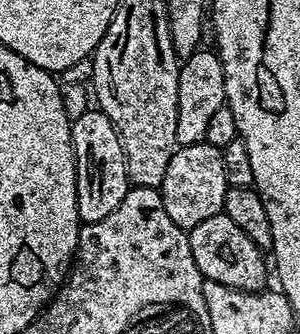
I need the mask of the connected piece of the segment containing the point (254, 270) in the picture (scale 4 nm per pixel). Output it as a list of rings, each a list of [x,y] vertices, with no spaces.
[[[223,212],[213,215],[213,219],[205,219],[205,223],[197,223],[197,227],[189,230],[189,236],[193,259],[206,280],[225,283],[234,289],[244,289],[246,293],[254,293],[266,286],[263,284],[267,281],[269,261],[263,258],[266,257],[264,250],[259,249],[257,243],[253,243],[253,239],[249,239],[249,235],[245,235],[245,231],[241,231],[241,227],[237,227],[237,223],[233,223],[233,219],[229,219]]]

